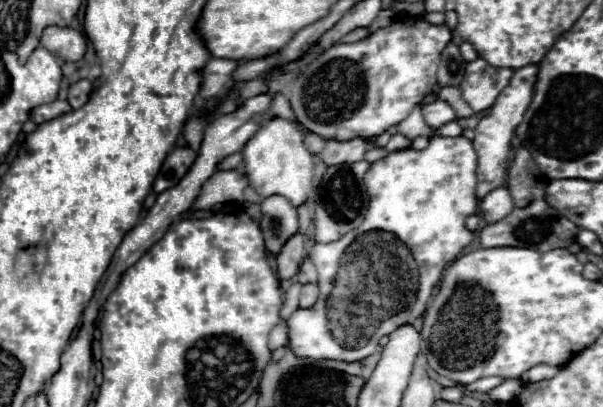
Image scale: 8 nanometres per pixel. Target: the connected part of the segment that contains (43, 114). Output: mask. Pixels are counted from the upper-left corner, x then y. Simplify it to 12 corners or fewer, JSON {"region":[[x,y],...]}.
{"region":[[65,100],[35,108],[31,120],[35,124],[59,118],[73,108]]}

